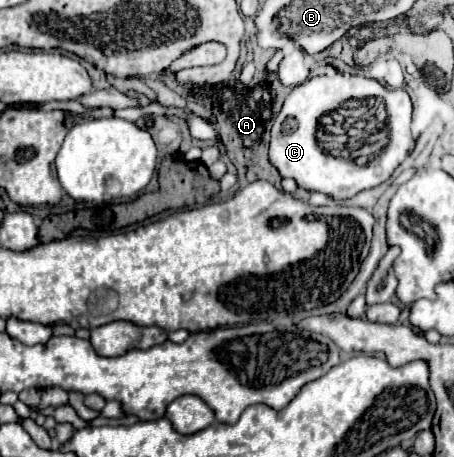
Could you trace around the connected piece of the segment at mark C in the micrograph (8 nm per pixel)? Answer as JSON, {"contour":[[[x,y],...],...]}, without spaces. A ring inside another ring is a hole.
{"contour":[[[337,72],[335,76],[311,78],[305,84],[293,88],[271,128],[269,160],[281,178],[293,178],[305,190],[323,192],[331,194],[335,200],[345,200],[361,190],[375,188],[389,180],[393,170],[409,154],[411,142],[411,98],[405,90],[387,88],[365,76]],[[347,100],[365,102],[367,110],[353,112],[365,122],[363,146],[353,152],[331,148],[331,142],[343,142],[341,136],[331,132],[329,138],[321,136],[321,130],[327,128],[327,124],[323,124],[325,116],[335,114]]]}

